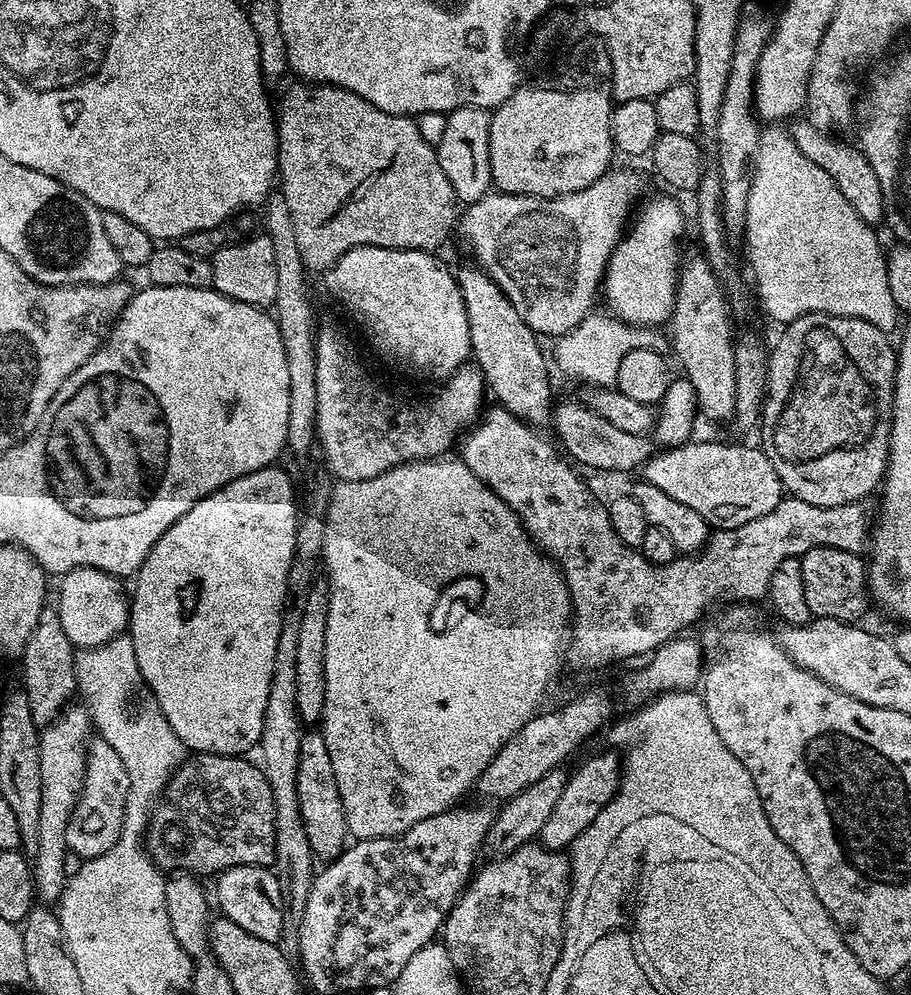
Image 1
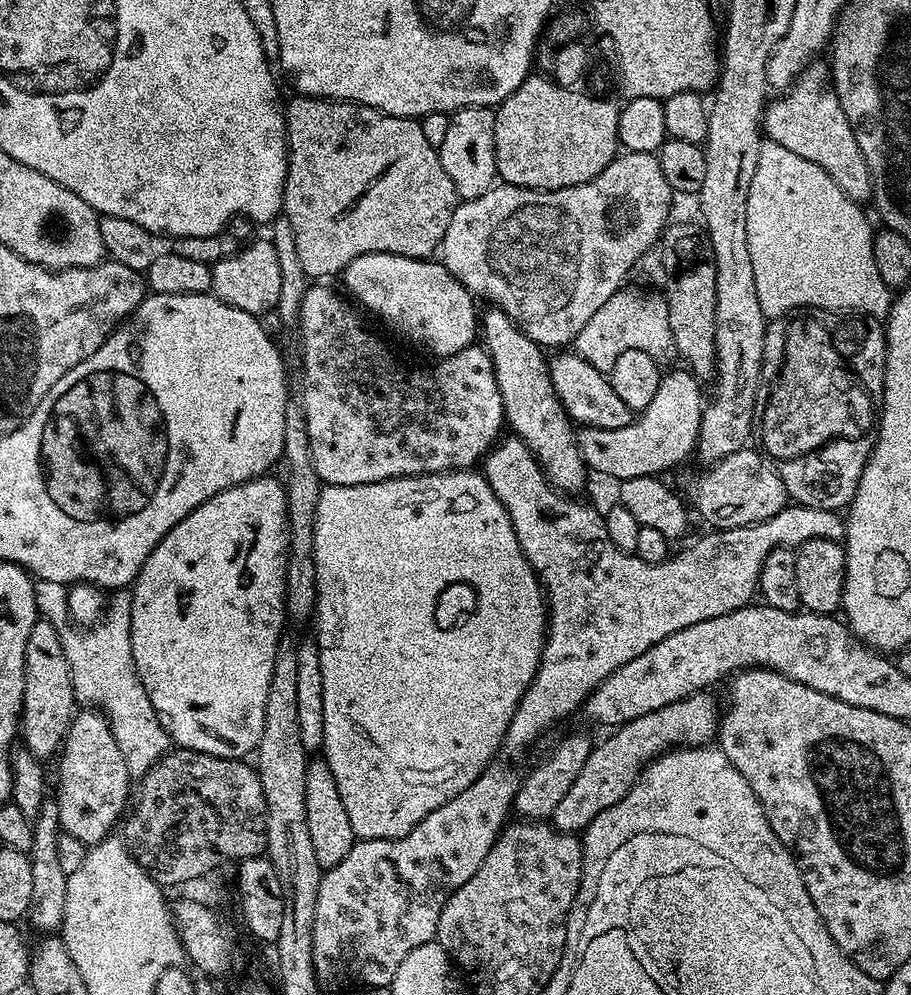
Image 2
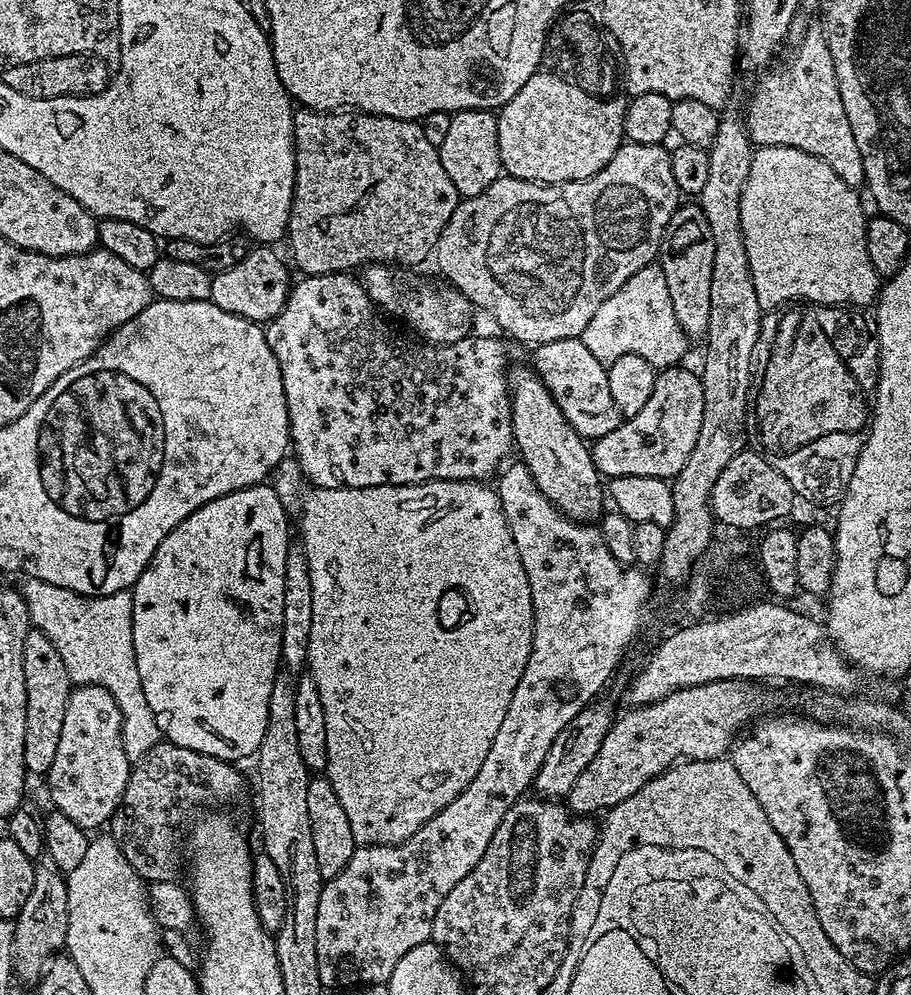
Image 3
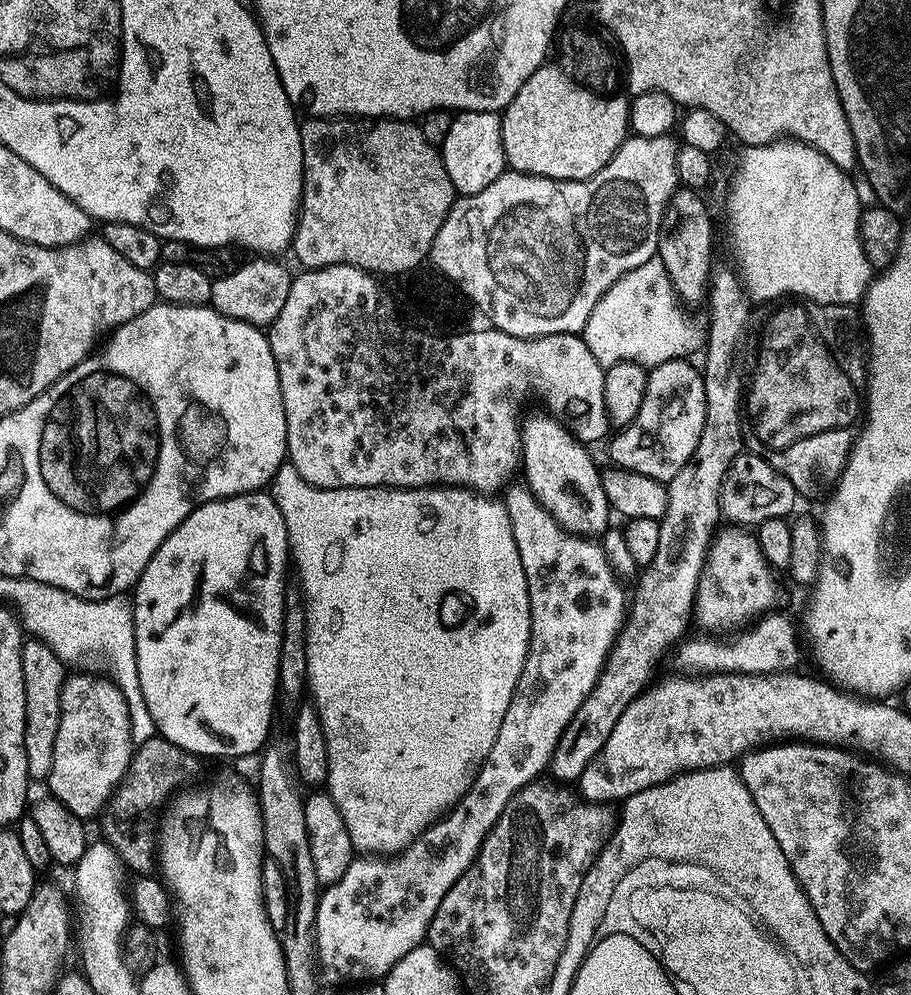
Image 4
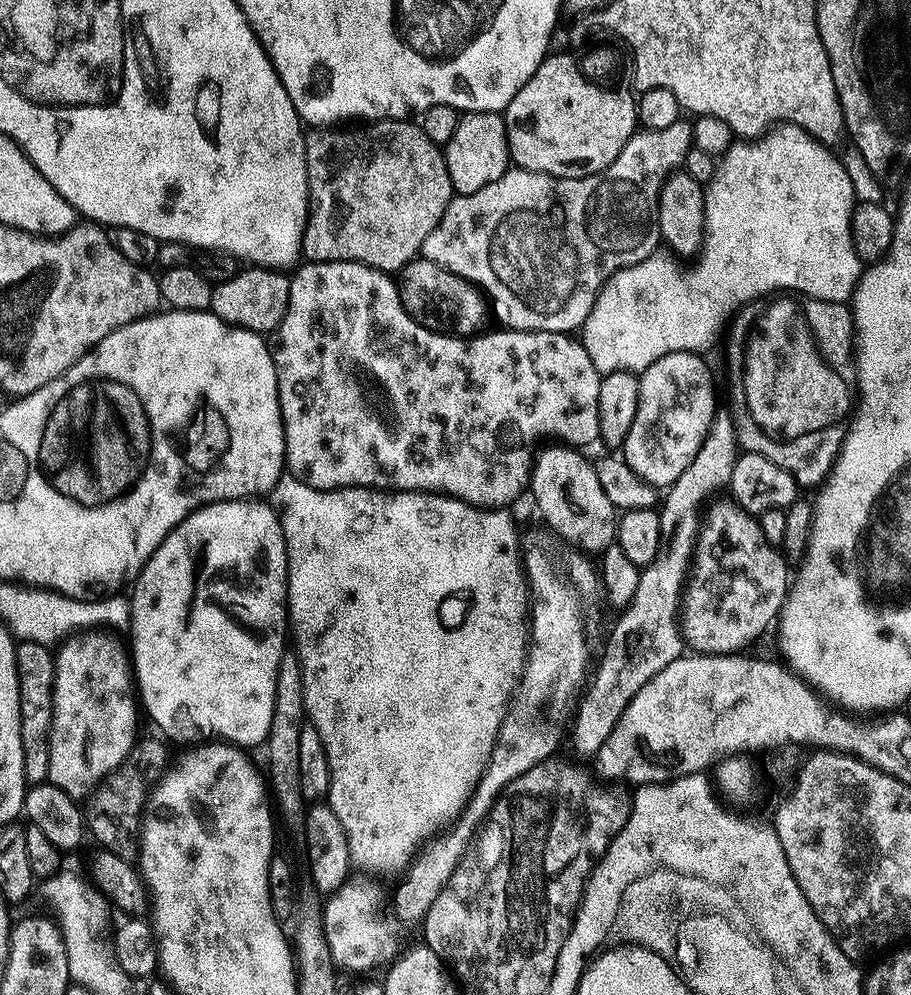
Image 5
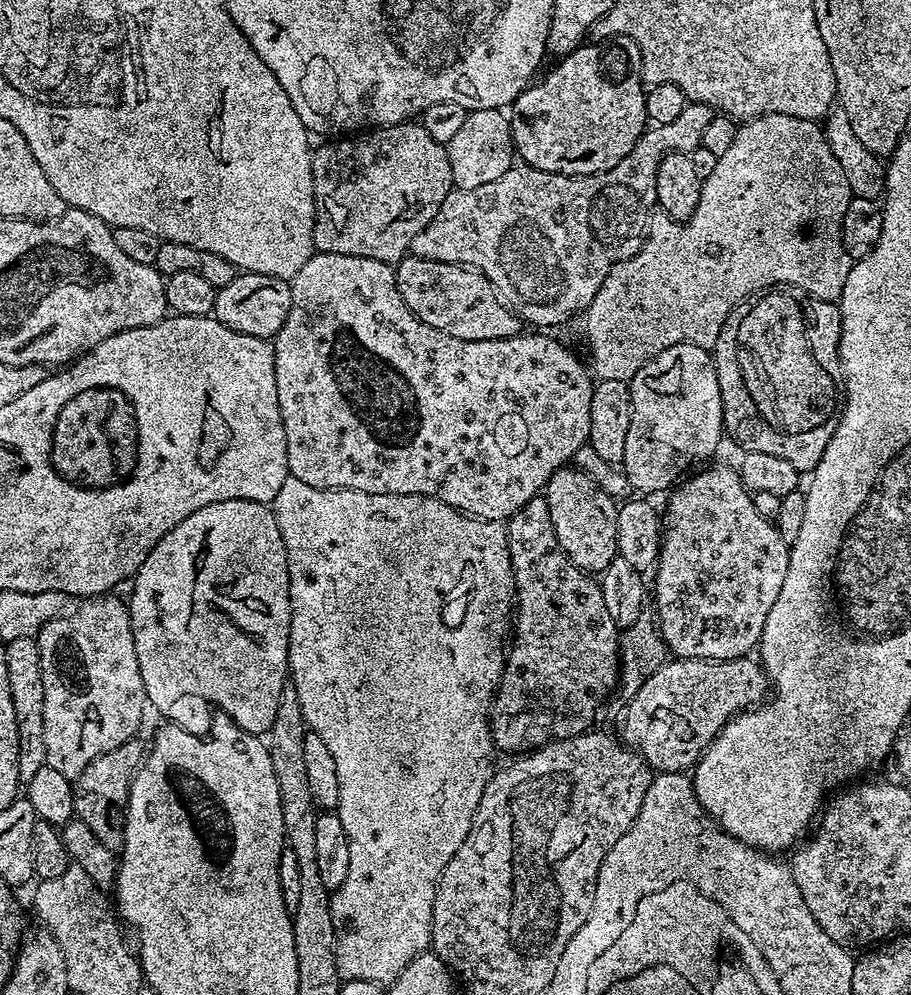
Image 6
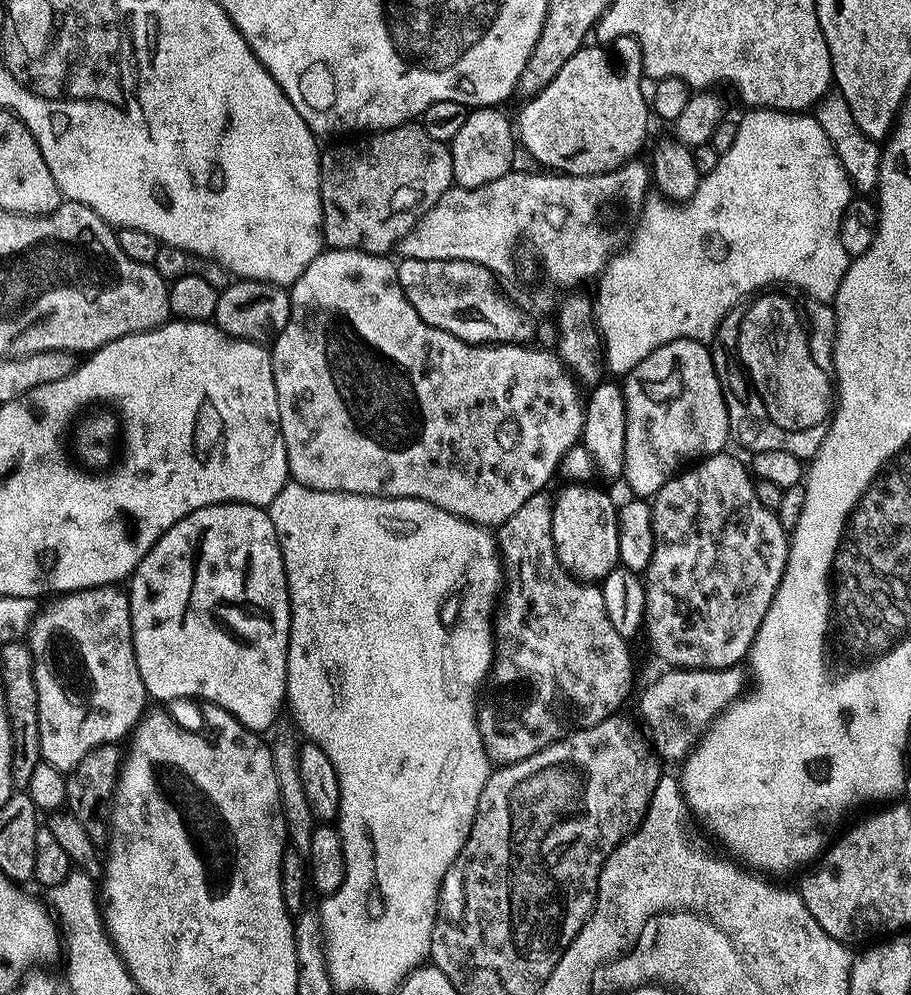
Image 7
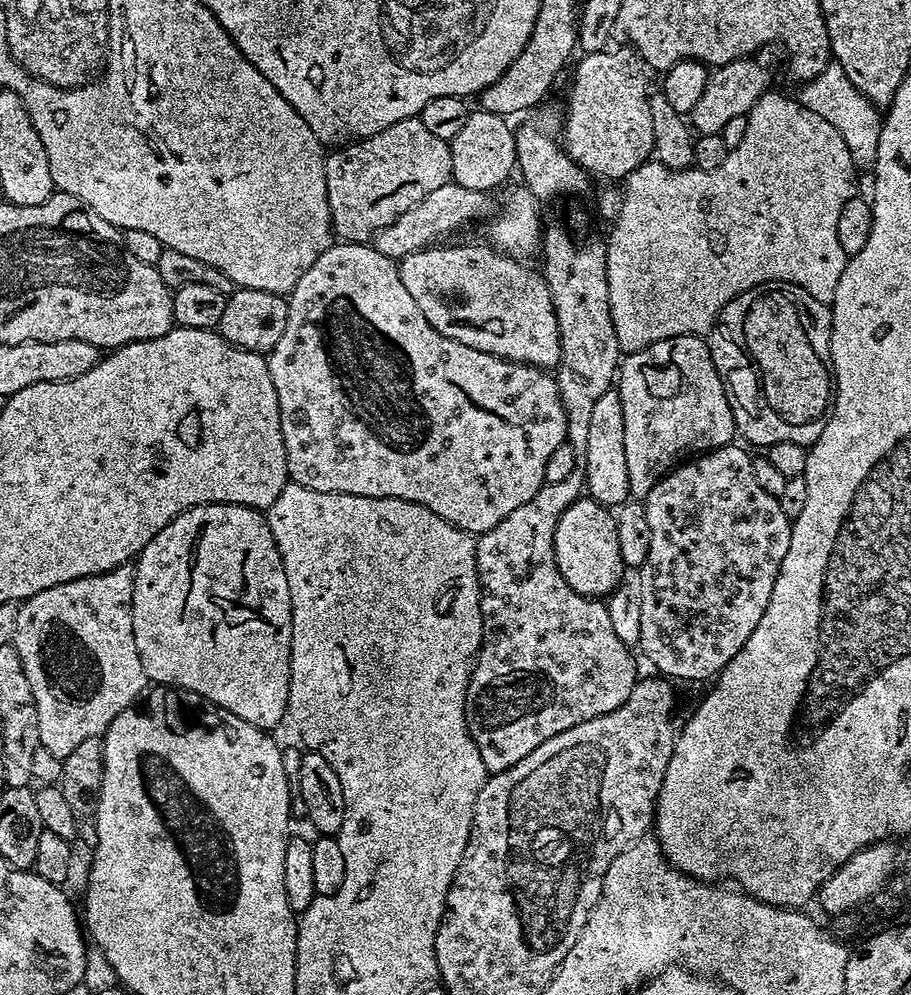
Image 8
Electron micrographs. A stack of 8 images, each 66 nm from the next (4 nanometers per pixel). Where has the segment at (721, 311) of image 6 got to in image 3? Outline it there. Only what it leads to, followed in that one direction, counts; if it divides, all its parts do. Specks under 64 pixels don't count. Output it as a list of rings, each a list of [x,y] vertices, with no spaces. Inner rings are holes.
[[[786,146],[757,147],[752,153],[750,174],[742,190],[740,217],[746,258],[761,309],[796,301],[825,306],[871,305],[875,301],[882,280],[874,266],[870,266],[870,254],[866,254],[866,217],[859,206],[859,191],[846,186],[822,158]],[[659,263],[647,264],[627,280],[590,318],[582,337],[586,350],[594,354],[605,366],[614,363],[622,354],[645,355],[644,348],[668,348],[667,363],[679,365],[688,352],[690,337],[682,330],[670,302],[670,290]]]

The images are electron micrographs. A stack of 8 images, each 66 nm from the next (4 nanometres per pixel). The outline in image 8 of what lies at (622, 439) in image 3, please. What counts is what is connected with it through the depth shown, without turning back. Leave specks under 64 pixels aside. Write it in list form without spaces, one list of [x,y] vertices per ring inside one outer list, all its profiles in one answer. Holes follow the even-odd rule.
[[[675,336],[627,353],[618,369],[618,391],[622,398],[622,422],[626,426],[628,491],[633,497],[647,496],[663,476],[677,467],[681,458],[731,444],[737,435],[724,380],[714,366],[707,339]]]

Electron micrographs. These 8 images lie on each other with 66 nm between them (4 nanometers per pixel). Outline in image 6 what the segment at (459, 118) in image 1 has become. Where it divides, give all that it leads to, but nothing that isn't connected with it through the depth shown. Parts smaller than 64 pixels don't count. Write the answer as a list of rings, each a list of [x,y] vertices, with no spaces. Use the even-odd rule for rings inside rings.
[[[478,108],[469,111],[466,123],[455,138],[446,145],[450,158],[450,174],[456,188],[474,190],[474,186],[486,186],[514,167],[512,121],[499,108]],[[513,156],[513,160],[512,160]]]

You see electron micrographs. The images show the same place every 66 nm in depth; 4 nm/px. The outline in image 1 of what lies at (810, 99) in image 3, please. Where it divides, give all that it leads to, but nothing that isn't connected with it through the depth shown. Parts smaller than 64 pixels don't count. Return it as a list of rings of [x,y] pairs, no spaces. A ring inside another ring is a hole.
[[[810,122],[791,125],[792,140],[814,162],[814,166],[822,166],[830,178],[842,190],[842,194],[854,206],[854,214],[862,218],[862,222],[876,226],[884,219],[884,203],[882,202],[882,186],[878,186],[878,178],[874,174],[870,162],[866,162],[864,153],[860,151],[855,143],[847,144],[844,140],[835,140],[831,131],[814,126]]]

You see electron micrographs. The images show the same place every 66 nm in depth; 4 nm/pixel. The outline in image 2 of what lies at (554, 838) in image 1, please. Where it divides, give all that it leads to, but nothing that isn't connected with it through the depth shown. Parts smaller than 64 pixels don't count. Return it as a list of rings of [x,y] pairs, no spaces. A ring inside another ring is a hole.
[[[707,691],[696,692],[693,696],[687,696],[673,704],[662,706],[662,710],[642,714],[642,718],[634,718],[630,722],[619,725],[613,736],[608,736],[604,741],[597,743],[592,749],[590,758],[586,758],[586,766],[582,766],[578,778],[574,778],[574,786],[566,790],[566,798],[558,802],[558,806],[552,811],[550,823],[553,828],[569,834],[580,834],[591,824],[592,819],[602,810],[614,806],[625,794],[629,792],[633,784],[639,778],[641,772],[652,763],[658,756],[671,752],[681,746],[698,748],[708,746],[717,739],[720,730],[720,718],[722,715],[721,705],[716,705],[716,700]]]

